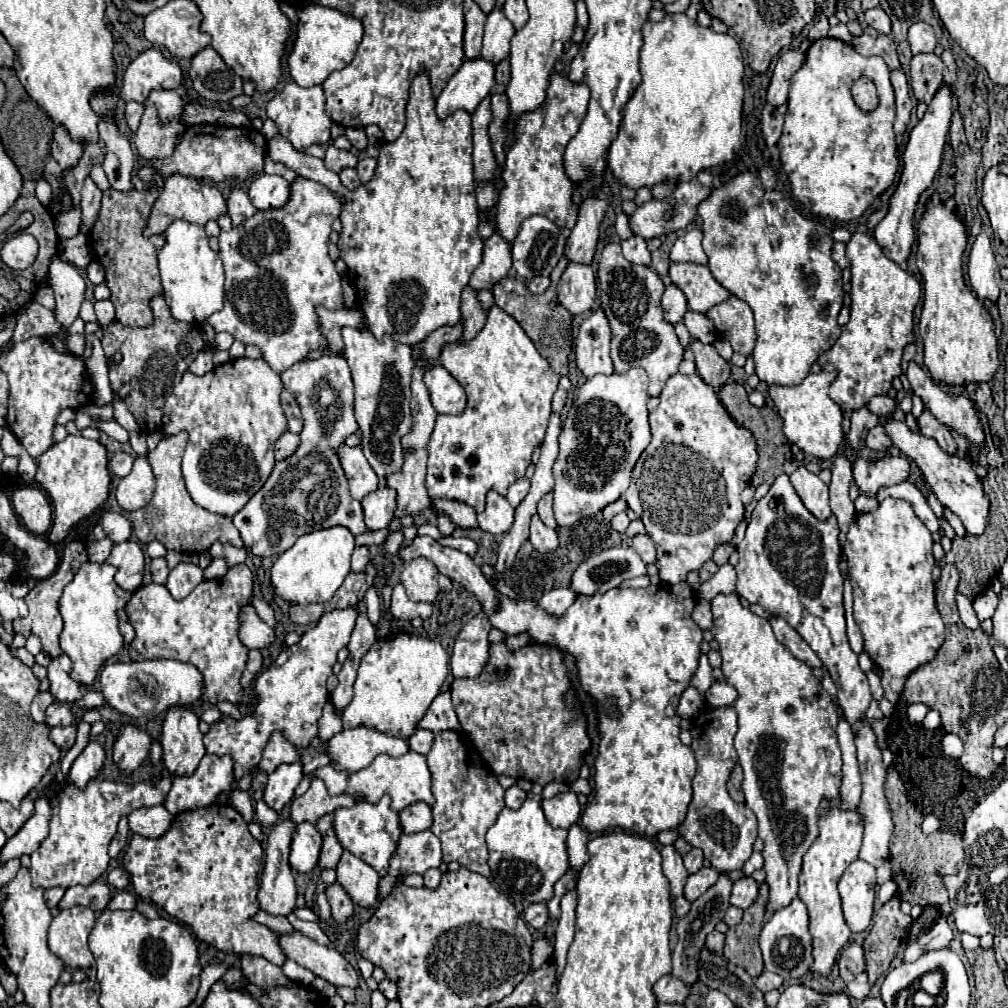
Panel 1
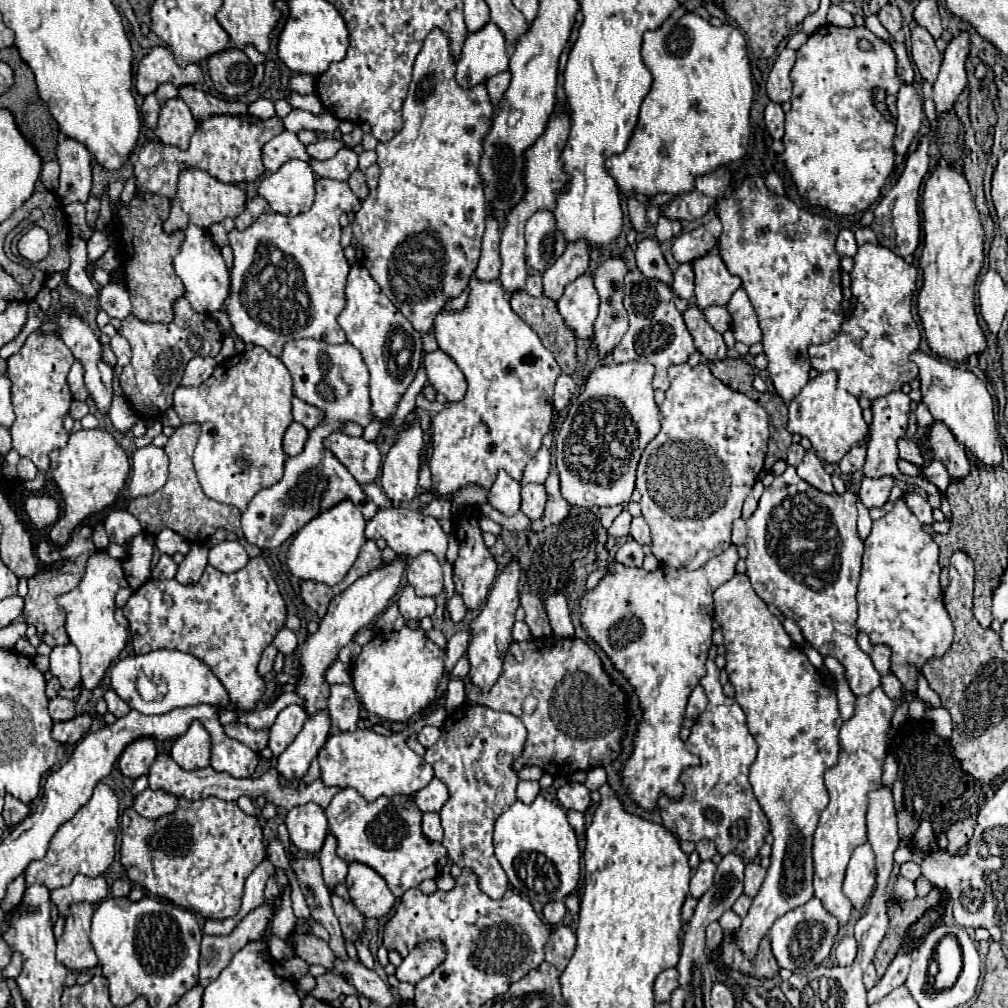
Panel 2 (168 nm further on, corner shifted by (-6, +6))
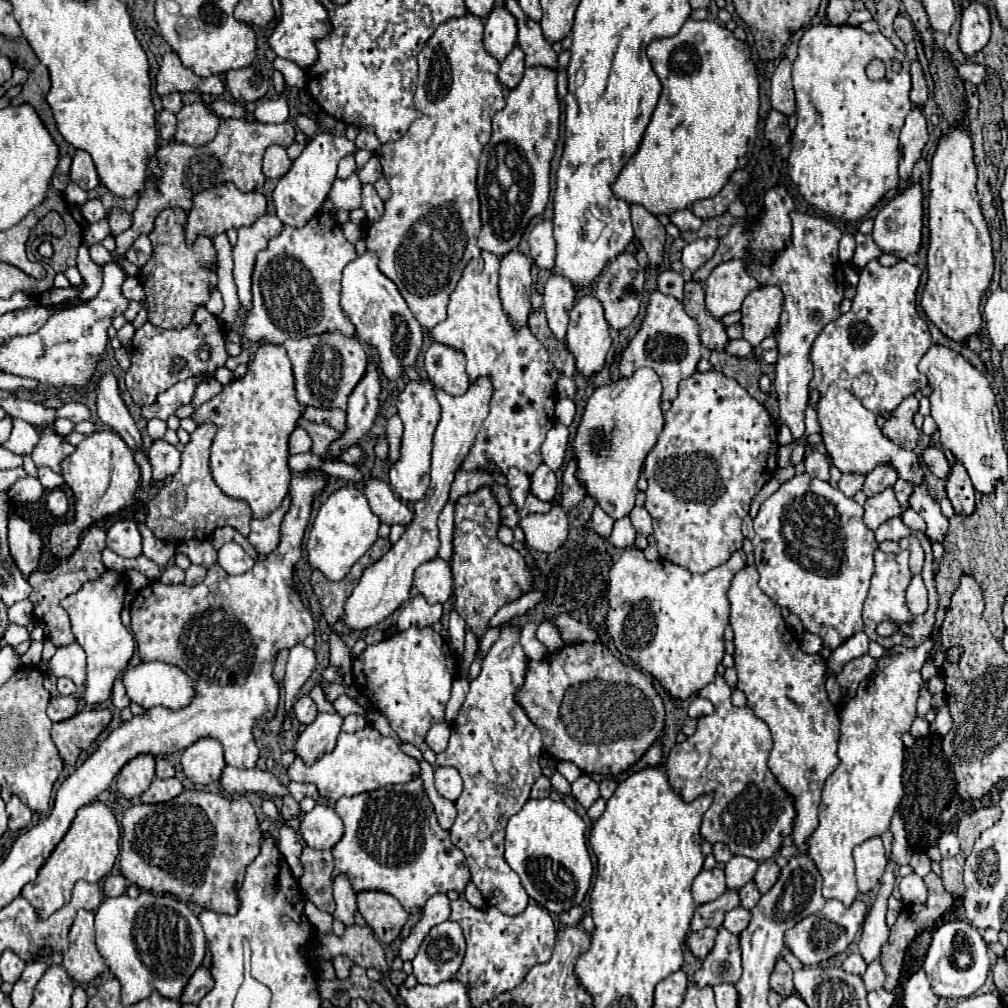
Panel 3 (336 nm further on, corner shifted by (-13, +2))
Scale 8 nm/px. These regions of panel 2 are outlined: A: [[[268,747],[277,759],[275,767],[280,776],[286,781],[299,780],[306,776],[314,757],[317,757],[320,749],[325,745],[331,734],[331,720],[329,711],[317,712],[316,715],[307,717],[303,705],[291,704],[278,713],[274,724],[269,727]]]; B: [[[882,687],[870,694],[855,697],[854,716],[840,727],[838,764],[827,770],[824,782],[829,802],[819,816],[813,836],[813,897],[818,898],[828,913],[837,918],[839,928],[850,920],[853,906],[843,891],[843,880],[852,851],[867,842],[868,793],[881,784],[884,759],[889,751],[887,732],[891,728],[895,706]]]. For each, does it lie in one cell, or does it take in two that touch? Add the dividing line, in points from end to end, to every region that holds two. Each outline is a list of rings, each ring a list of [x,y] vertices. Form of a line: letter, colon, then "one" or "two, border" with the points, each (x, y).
A: two, border (307, 717), (301, 730), (277, 756), (277, 759)
B: one

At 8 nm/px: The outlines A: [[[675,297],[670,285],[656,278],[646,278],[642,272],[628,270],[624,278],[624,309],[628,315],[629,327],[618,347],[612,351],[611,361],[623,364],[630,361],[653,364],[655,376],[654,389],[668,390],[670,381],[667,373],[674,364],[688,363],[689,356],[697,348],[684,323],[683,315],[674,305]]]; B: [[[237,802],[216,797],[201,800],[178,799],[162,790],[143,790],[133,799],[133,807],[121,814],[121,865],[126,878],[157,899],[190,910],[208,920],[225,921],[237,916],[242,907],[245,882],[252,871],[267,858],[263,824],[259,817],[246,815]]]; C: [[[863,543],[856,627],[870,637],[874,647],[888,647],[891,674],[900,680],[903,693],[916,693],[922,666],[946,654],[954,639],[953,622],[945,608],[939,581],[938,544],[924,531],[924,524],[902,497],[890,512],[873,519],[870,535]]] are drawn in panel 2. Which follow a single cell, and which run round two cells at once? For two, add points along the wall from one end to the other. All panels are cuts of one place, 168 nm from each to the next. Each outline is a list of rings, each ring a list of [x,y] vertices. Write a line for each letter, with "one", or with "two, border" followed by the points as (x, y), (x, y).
A: one
B: two, border (179, 799), (172, 813), (161, 815), (157, 818), (144, 817), (133, 806)
C: one

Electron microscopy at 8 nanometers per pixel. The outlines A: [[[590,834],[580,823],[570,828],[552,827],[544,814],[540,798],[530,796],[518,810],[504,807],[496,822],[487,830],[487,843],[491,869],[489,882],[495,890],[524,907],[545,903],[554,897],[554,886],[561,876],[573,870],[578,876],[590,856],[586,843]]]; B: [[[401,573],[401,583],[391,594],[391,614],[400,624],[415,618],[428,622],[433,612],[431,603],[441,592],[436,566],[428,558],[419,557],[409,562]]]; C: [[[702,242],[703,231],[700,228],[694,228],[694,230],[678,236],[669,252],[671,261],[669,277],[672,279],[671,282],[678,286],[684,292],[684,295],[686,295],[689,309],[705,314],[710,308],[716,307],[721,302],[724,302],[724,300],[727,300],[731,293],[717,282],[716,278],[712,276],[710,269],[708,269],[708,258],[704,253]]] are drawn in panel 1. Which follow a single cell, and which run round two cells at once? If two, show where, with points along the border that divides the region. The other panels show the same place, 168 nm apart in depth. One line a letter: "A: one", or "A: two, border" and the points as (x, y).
A: two, border (567, 829), (565, 846), (569, 869)
B: two, border (401, 582), (405, 593), (413, 601), (430, 603)
C: two, border (671, 263), (692, 261), (706, 265)

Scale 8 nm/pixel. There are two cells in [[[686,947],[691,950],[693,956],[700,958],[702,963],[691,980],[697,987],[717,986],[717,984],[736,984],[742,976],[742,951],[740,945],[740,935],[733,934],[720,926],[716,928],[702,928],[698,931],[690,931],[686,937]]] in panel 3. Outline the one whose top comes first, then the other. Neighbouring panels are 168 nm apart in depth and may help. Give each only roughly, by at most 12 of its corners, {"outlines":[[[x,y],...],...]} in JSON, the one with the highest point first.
{"outlines":[[[720,926],[691,980],[697,987],[736,984],[740,935]],[[716,928],[690,931],[685,944],[703,961],[713,949]]]}

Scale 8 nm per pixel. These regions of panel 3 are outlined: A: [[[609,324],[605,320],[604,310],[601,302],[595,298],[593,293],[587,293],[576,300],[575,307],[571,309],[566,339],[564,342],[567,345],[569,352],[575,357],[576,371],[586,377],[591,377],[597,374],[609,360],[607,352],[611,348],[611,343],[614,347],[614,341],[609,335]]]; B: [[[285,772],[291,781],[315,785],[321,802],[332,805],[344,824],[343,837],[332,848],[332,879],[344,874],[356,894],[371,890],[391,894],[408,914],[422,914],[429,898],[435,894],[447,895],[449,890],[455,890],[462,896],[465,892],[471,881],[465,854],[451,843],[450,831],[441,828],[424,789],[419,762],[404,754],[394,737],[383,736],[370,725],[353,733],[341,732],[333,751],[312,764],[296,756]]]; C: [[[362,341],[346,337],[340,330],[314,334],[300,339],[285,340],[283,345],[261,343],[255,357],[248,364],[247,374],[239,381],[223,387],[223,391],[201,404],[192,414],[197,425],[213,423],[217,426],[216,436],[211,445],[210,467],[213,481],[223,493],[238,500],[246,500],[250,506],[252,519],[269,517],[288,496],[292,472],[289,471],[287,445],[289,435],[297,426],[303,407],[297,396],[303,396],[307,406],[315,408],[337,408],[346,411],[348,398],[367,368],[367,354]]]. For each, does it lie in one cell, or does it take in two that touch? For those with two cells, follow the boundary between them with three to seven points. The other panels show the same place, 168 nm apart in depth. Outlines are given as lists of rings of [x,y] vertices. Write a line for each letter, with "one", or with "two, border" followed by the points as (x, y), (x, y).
A: one
B: two, border (419, 775), (416, 774), (405, 783), (387, 784), (369, 791), (342, 796), (333, 805)
C: two, border (283, 345), (291, 364), (295, 390)

